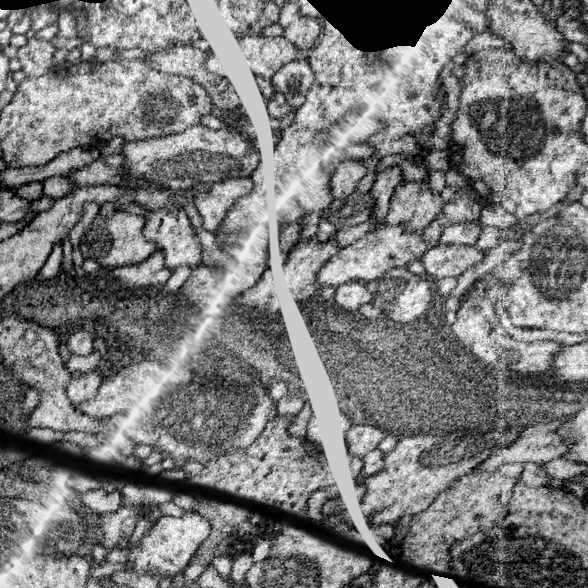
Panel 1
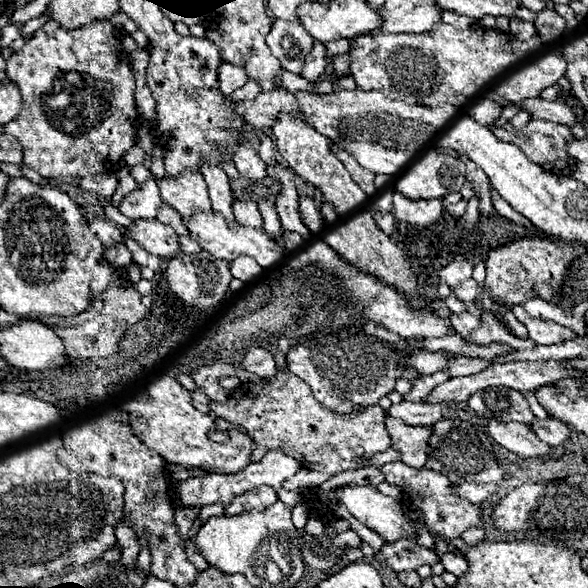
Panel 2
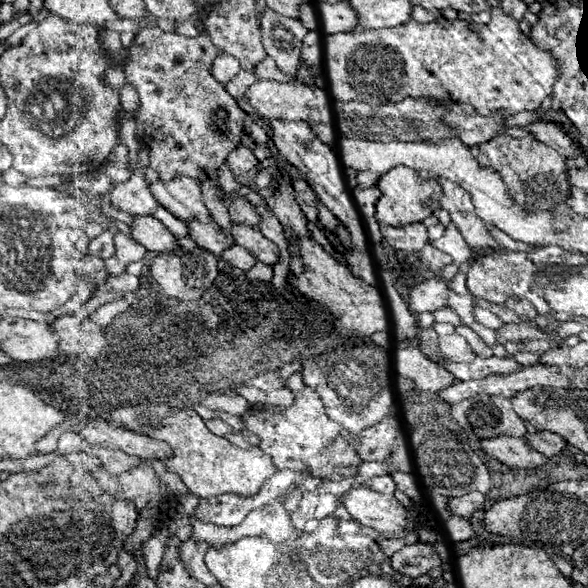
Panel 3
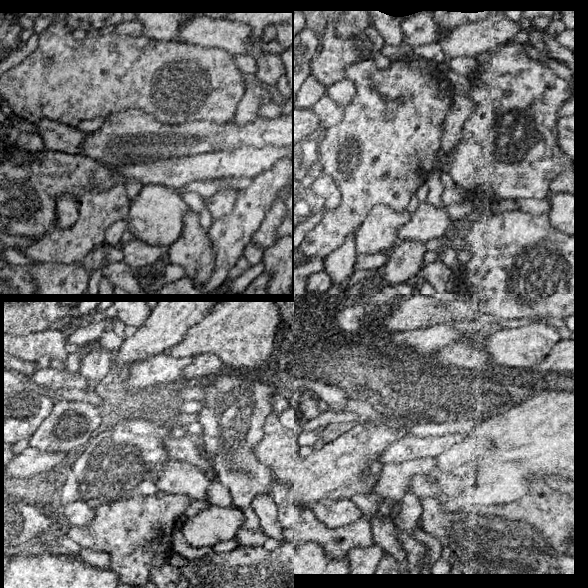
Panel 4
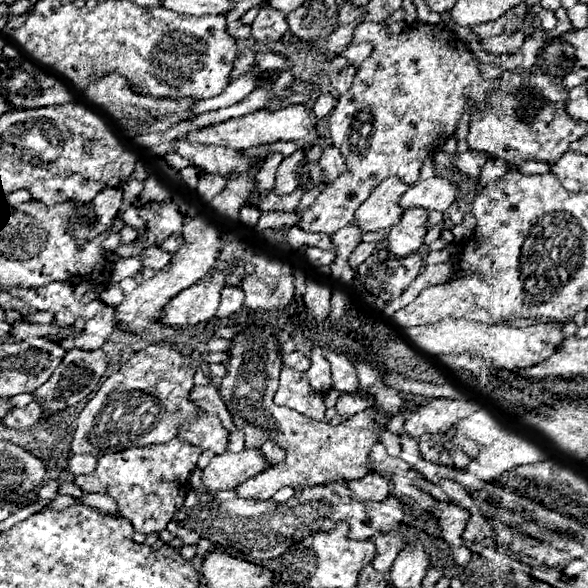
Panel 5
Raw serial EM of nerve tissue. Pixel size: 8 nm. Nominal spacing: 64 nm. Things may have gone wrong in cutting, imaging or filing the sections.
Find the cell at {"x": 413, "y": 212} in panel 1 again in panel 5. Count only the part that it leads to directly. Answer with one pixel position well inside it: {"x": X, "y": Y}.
{"x": 379, "y": 211}

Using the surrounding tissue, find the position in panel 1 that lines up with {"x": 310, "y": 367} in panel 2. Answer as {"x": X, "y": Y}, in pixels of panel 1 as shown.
{"x": 246, "y": 423}

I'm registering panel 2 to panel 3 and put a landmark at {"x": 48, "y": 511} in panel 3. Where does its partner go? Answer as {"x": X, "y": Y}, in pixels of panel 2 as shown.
{"x": 37, "y": 482}

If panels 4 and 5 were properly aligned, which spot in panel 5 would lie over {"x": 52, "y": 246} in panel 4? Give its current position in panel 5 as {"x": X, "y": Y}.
{"x": 72, "y": 187}

